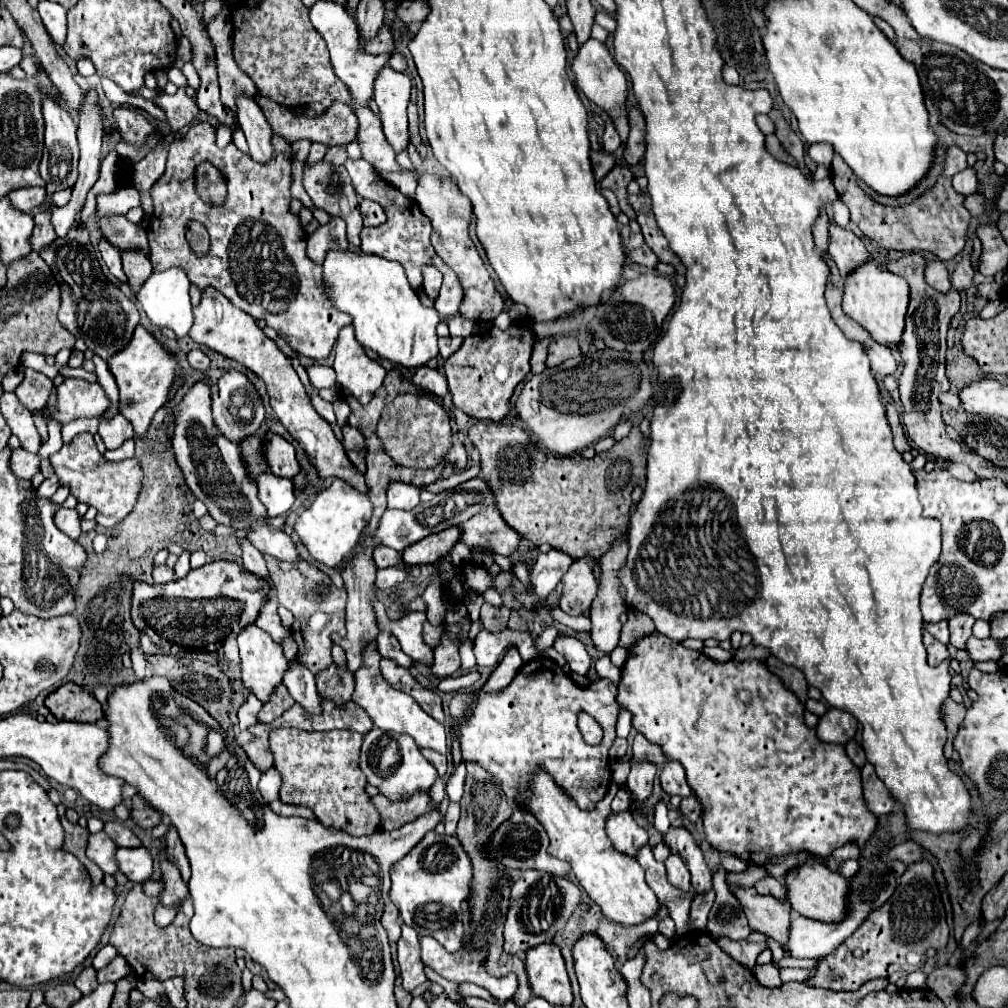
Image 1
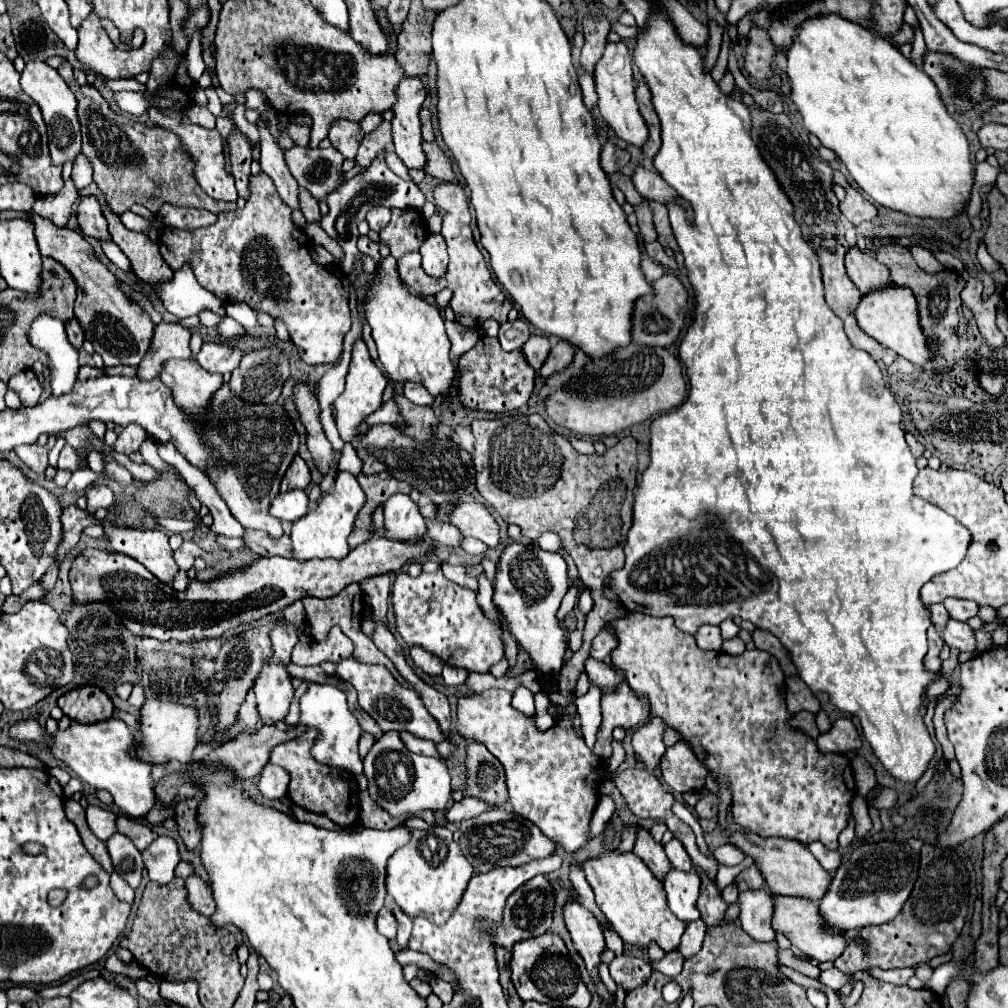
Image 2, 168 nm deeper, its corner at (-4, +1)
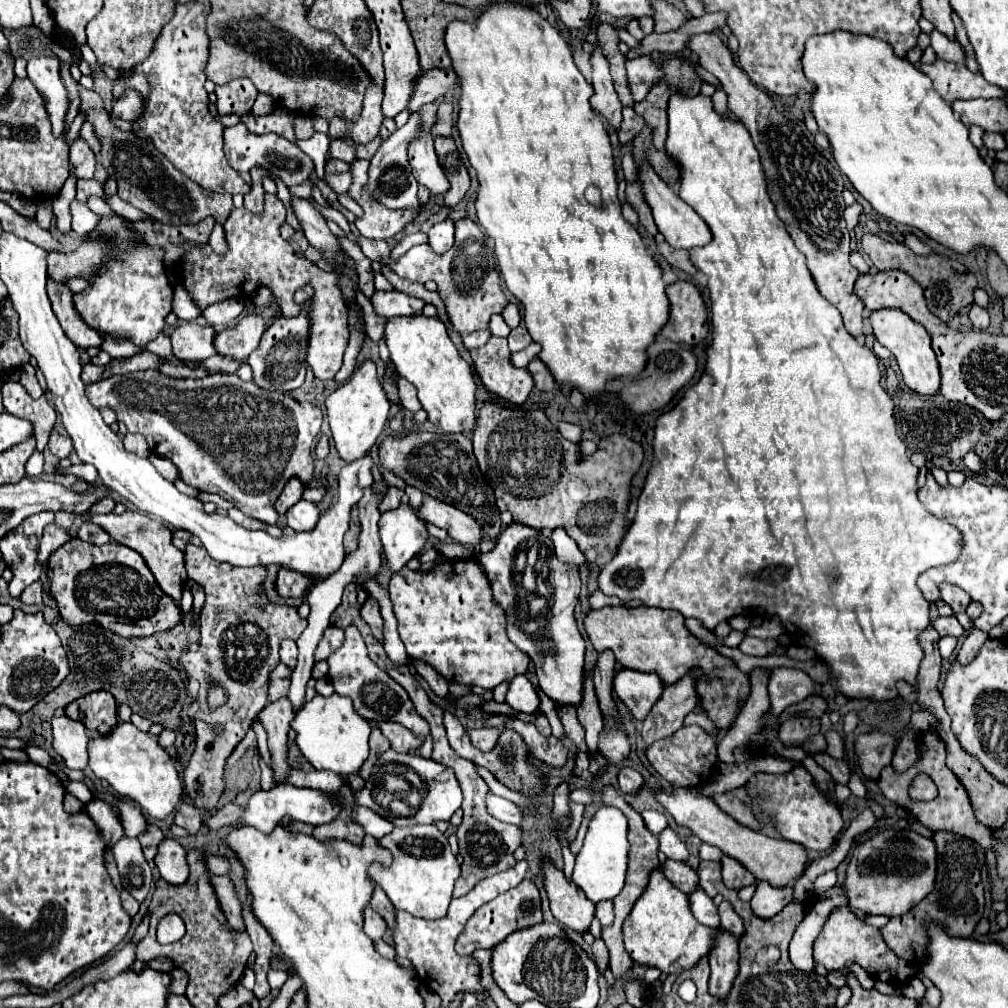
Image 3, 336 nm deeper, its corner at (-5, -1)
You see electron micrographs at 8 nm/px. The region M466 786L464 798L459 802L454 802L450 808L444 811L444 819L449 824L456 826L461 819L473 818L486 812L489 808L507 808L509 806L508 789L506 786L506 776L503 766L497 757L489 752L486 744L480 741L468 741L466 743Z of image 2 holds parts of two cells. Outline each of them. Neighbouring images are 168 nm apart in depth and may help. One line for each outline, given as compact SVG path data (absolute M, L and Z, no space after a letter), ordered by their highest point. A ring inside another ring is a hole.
M468 741L466 748L467 788L464 790L464 796L485 800L492 808L507 808L509 806L508 789L501 762L493 756L492 752L489 752L486 744L480 741Z
M464 796L461 801L454 802L450 808L444 811L444 819L449 824L454 823L457 826L461 819L471 819L479 816L479 814L486 812L489 808L492 807L485 800Z

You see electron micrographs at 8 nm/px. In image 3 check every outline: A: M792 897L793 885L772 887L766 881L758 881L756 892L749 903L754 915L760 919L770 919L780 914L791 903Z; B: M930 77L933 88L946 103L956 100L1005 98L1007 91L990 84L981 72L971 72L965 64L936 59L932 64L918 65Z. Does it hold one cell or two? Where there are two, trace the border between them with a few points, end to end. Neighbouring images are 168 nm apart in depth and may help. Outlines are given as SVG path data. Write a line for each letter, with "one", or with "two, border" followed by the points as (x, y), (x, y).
A: one
B: one

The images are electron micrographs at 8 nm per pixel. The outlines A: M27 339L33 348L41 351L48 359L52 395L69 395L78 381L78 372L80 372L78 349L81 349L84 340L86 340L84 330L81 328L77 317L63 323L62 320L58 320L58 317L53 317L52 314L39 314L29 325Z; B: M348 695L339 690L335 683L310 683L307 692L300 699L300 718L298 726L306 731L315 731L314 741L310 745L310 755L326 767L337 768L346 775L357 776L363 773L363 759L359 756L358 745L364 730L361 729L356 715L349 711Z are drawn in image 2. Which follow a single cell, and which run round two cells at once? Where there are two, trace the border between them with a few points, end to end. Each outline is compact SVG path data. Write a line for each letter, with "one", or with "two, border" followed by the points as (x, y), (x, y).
A: two, border (64, 323), (66, 336), (77, 349)
B: one

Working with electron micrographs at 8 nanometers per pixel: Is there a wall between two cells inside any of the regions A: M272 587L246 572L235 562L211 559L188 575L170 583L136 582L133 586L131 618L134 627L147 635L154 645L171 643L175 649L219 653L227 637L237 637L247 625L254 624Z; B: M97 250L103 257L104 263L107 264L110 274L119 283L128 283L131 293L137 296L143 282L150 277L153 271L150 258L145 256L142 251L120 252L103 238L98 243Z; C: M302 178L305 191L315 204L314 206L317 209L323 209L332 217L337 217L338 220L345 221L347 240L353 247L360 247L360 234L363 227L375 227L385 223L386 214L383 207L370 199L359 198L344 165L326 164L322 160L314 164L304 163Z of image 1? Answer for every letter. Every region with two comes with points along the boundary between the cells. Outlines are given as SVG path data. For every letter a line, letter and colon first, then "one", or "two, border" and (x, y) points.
A: one
B: two, border (122, 252), (122, 269), (128, 282)
C: two, border (361, 198), (359, 209), (364, 226)

